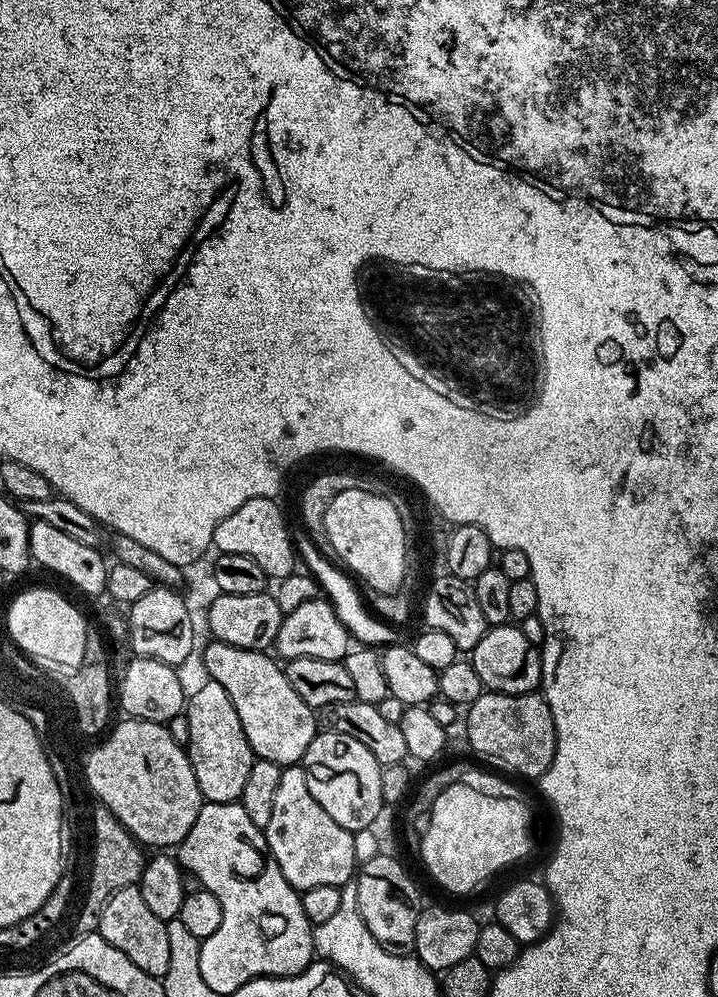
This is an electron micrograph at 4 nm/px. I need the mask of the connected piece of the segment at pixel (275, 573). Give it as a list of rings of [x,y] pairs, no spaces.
[[[254,498],[238,506],[230,518],[222,518],[222,522],[218,522],[212,535],[212,548],[220,554],[242,554],[246,558],[254,558],[254,562],[258,562],[258,566],[262,566],[262,570],[273,581],[279,582],[297,571],[298,553],[293,537],[288,537],[284,516],[276,503],[272,498]]]

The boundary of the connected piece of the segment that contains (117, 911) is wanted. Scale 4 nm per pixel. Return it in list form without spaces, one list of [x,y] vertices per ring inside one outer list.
[[[131,884],[122,890],[118,890],[106,902],[106,906],[100,915],[98,935],[114,950],[122,950],[138,970],[142,970],[151,976],[162,978],[166,970],[170,970],[170,934],[165,920],[158,918],[158,914],[150,911],[146,906],[137,885]]]

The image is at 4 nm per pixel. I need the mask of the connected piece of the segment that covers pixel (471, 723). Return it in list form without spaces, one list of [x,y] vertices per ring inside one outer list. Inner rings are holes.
[[[481,692],[473,704],[467,705],[468,744],[480,756],[485,756],[496,768],[516,776],[539,778],[550,766],[556,749],[556,731],[550,706],[536,692],[506,694]]]

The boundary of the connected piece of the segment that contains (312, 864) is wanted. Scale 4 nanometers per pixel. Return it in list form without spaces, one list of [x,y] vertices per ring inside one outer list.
[[[288,766],[278,778],[278,791],[274,793],[274,811],[270,826],[264,829],[264,843],[269,854],[278,862],[278,870],[300,892],[314,886],[334,886],[340,888],[349,883],[358,871],[358,861],[354,854],[354,835],[338,826],[322,806],[310,794],[306,786],[303,767]]]

